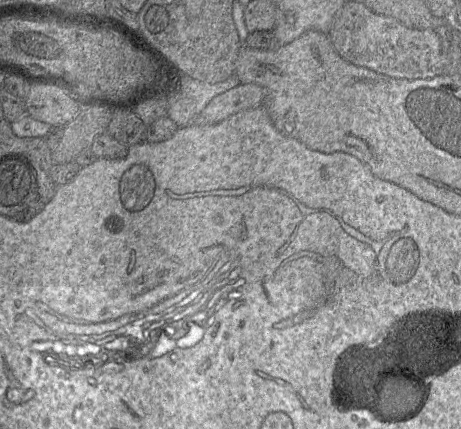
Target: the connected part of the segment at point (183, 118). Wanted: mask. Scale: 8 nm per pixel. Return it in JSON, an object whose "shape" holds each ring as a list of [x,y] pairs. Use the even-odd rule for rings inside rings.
{"shape":[[[235,74],[227,80],[216,84],[199,82],[187,75],[183,75],[180,82],[180,90],[167,97],[167,117],[178,128],[193,124],[195,118],[197,118],[214,97],[240,84]]]}

